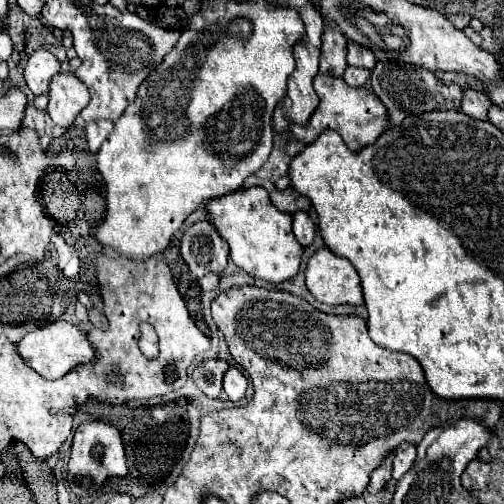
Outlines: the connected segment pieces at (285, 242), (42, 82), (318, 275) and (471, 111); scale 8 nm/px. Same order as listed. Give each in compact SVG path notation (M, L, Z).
M264 187L228 193L224 197L210 199L204 205L212 215L210 221L214 227L218 227L218 233L230 245L232 261L248 275L268 283L284 283L298 275L304 247L292 233L292 215L278 211Z
M38 49L24 67L24 79L34 95L48 93L48 83L52 75L60 71L60 61L46 49Z
M328 247L318 249L306 267L306 285L310 293L328 305L362 305L362 285L356 267L334 255Z
M466 89L464 97L462 97L462 111L472 117L472 119L480 119L486 121L488 119L488 109L490 109L492 101L482 93L482 91L474 91L474 89Z

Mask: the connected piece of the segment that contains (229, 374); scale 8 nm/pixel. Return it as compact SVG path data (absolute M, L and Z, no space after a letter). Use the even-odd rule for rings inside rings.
M230 367L230 369L226 371L222 389L226 391L226 395L228 395L230 401L238 401L238 399L242 399L244 393L246 393L246 385L248 385L248 381L246 381L246 377L242 375L240 369Z

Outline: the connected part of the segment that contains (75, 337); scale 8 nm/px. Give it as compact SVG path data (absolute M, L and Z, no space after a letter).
M54 321L54 323L40 327L40 329L26 333L16 343L16 351L24 359L24 363L30 365L44 379L58 379L58 377L66 375L78 363L92 363L94 361L94 351L86 339L86 333L82 333L76 325L72 325L68 321Z

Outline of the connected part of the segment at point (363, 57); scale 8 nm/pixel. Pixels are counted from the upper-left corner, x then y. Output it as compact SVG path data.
M348 43L348 65L354 67L364 67L364 69L374 69L376 65L376 57L368 47L362 47L358 43Z

